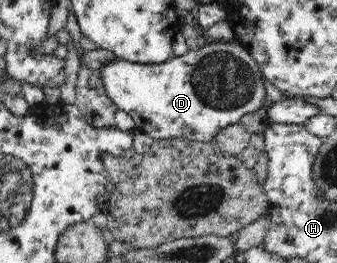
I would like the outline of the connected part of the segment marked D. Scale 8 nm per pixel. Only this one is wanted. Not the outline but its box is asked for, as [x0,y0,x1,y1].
[99,40,267,142]

